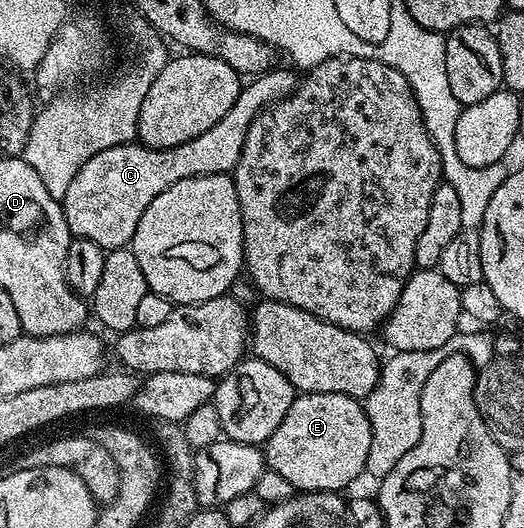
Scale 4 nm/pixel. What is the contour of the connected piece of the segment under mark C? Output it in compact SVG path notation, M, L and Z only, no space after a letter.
M275 67L248 80L251 82L240 88L233 107L225 111L224 117L217 119L205 135L189 139L189 143L168 149L148 149L142 143L132 143L109 147L109 151L93 155L93 159L73 175L73 183L69 183L69 191L65 191L61 202L72 238L89 239L104 251L130 246L137 223L141 223L141 215L145 215L145 207L149 207L161 191L173 187L173 183L181 183L181 179L204 173L230 174L239 162L241 147L253 119L280 97L294 93L297 77L287 69Z

